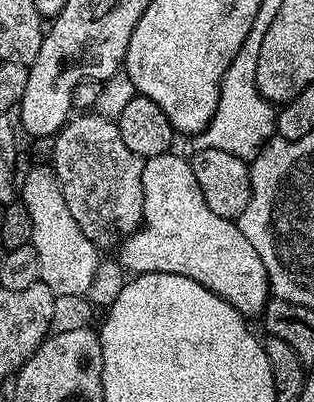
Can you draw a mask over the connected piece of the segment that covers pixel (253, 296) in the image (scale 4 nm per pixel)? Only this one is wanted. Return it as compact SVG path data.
M174 154L157 155L143 162L142 225L122 240L116 251L117 262L127 272L139 275L172 273L188 277L228 301L241 315L261 316L272 298L264 261L235 220L212 213L205 204L191 160Z

